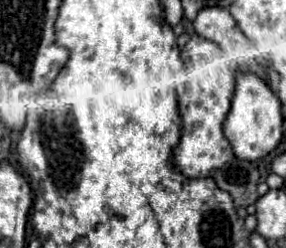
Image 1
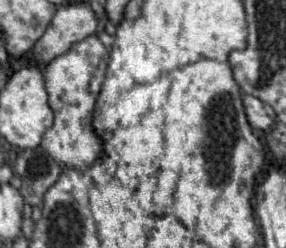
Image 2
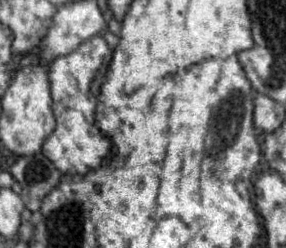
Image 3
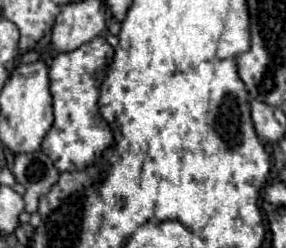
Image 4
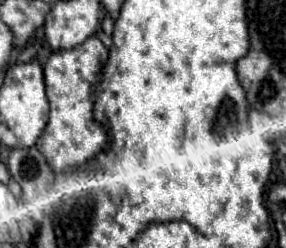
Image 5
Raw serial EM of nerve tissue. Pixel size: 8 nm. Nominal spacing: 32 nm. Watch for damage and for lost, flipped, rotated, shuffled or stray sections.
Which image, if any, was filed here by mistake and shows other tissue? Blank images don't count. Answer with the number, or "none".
none

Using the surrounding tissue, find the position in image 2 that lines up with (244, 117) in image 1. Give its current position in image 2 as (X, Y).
(33, 108)

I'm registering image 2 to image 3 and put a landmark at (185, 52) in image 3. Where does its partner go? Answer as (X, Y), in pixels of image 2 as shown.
(181, 52)

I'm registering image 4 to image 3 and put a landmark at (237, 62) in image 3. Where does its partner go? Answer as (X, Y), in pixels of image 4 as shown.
(230, 63)

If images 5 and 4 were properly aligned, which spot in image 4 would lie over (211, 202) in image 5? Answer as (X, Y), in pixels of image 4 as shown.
(207, 205)

